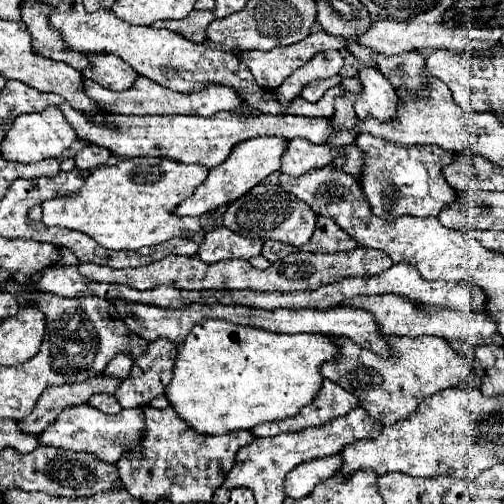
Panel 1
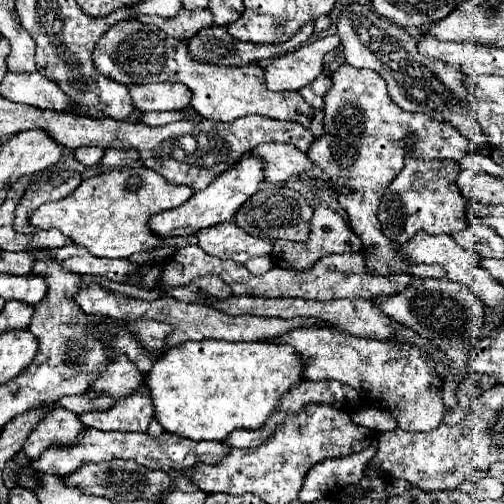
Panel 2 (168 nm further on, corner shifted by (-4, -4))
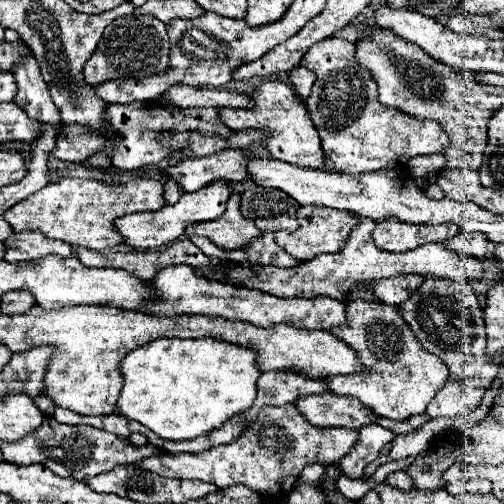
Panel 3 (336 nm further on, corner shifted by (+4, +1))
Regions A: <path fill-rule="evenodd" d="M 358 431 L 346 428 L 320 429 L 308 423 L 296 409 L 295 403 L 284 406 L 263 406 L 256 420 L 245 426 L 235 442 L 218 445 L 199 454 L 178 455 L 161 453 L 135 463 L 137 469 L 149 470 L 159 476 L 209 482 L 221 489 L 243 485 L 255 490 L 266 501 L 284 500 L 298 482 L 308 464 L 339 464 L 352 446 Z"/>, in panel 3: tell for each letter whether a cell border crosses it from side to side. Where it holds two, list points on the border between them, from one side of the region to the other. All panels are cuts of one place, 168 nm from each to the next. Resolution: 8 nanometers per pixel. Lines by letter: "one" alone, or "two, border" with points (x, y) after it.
A: one

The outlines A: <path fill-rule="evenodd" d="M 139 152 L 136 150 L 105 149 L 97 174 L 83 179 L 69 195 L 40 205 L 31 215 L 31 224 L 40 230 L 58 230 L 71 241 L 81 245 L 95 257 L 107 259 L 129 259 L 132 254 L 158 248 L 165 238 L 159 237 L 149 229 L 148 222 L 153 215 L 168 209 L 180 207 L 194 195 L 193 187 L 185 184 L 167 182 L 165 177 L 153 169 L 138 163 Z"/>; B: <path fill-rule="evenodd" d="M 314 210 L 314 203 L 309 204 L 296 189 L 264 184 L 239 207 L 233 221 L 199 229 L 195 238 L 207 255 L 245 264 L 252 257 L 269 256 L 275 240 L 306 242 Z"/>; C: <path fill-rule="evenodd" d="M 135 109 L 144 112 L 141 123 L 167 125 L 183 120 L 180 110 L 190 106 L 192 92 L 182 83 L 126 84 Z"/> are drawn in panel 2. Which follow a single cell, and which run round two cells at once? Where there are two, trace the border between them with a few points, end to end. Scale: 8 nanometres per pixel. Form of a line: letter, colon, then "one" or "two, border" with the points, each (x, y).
A: two, border (137, 163), (118, 166), (100, 169)
B: two, border (232, 222), (249, 234), (258, 238), (268, 238), (272, 242)
C: two, border (179, 111), (146, 111), (144, 113)

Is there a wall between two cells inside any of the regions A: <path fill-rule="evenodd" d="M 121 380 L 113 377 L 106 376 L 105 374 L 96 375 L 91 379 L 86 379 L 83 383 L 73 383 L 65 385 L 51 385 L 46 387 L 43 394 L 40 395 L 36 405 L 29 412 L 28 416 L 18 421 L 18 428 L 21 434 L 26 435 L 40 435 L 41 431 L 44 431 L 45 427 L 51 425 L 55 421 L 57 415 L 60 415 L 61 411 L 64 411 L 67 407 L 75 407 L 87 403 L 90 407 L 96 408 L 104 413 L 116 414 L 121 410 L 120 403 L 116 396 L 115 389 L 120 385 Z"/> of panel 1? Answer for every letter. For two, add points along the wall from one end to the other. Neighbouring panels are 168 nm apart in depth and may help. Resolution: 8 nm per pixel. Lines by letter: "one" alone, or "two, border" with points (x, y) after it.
A: two, border (112, 394), (108, 391), (97, 391), (87, 402)

